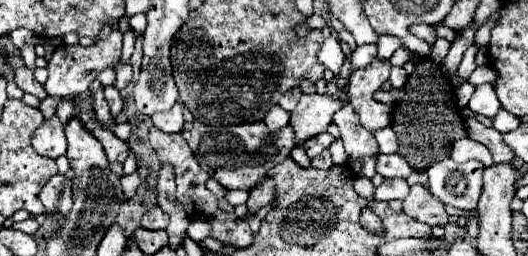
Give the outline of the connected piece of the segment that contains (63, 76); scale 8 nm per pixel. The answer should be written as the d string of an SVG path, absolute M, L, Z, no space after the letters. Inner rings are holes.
M111 30L111 34L103 40L97 40L93 46L59 46L49 62L49 80L45 82L45 92L53 98L73 98L77 94L83 94L89 90L89 84L97 78L97 74L109 66L113 66L121 58L121 42L123 32Z

